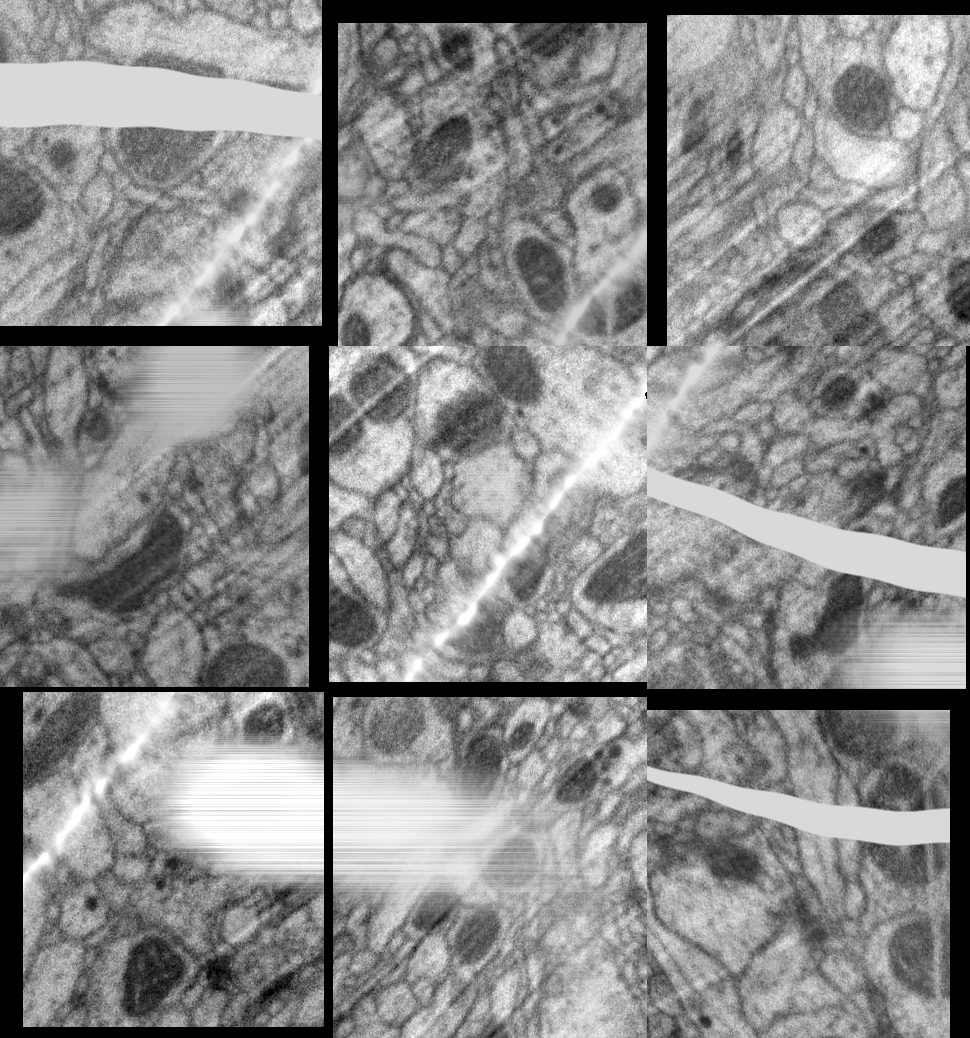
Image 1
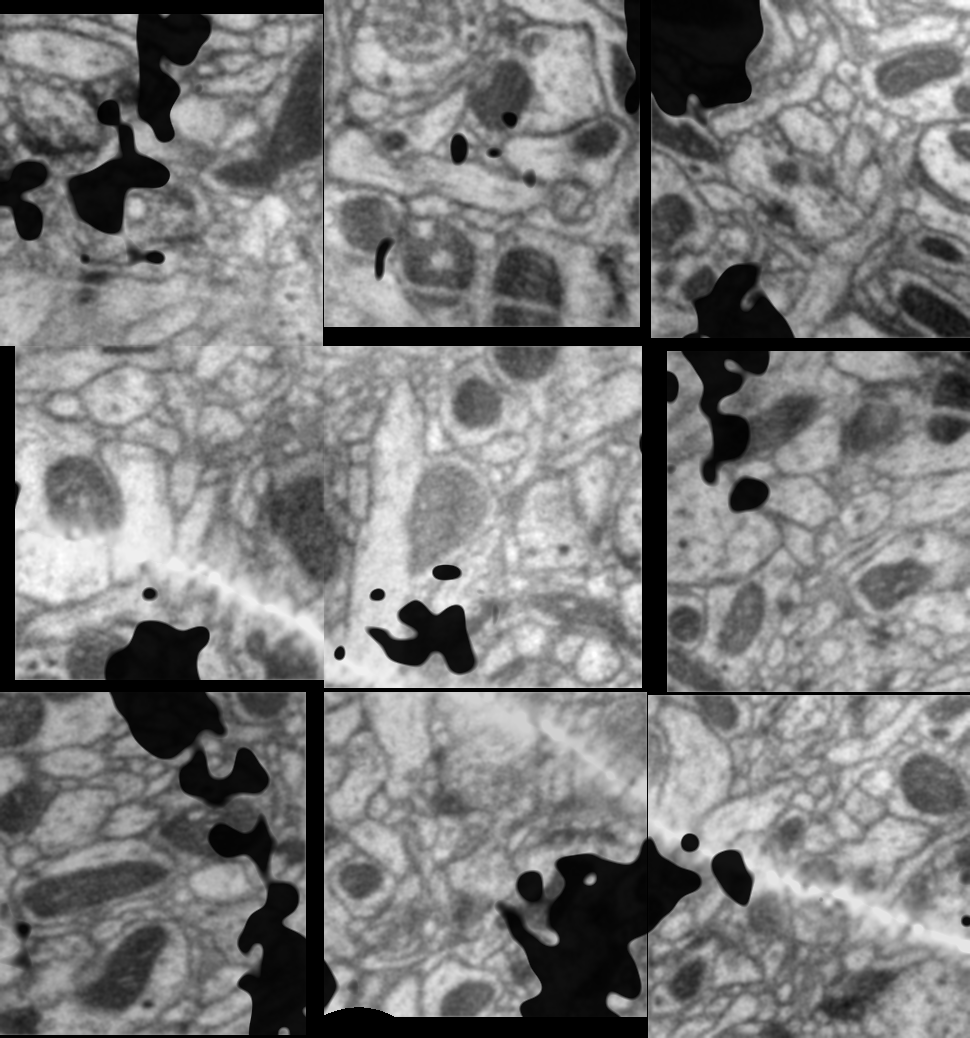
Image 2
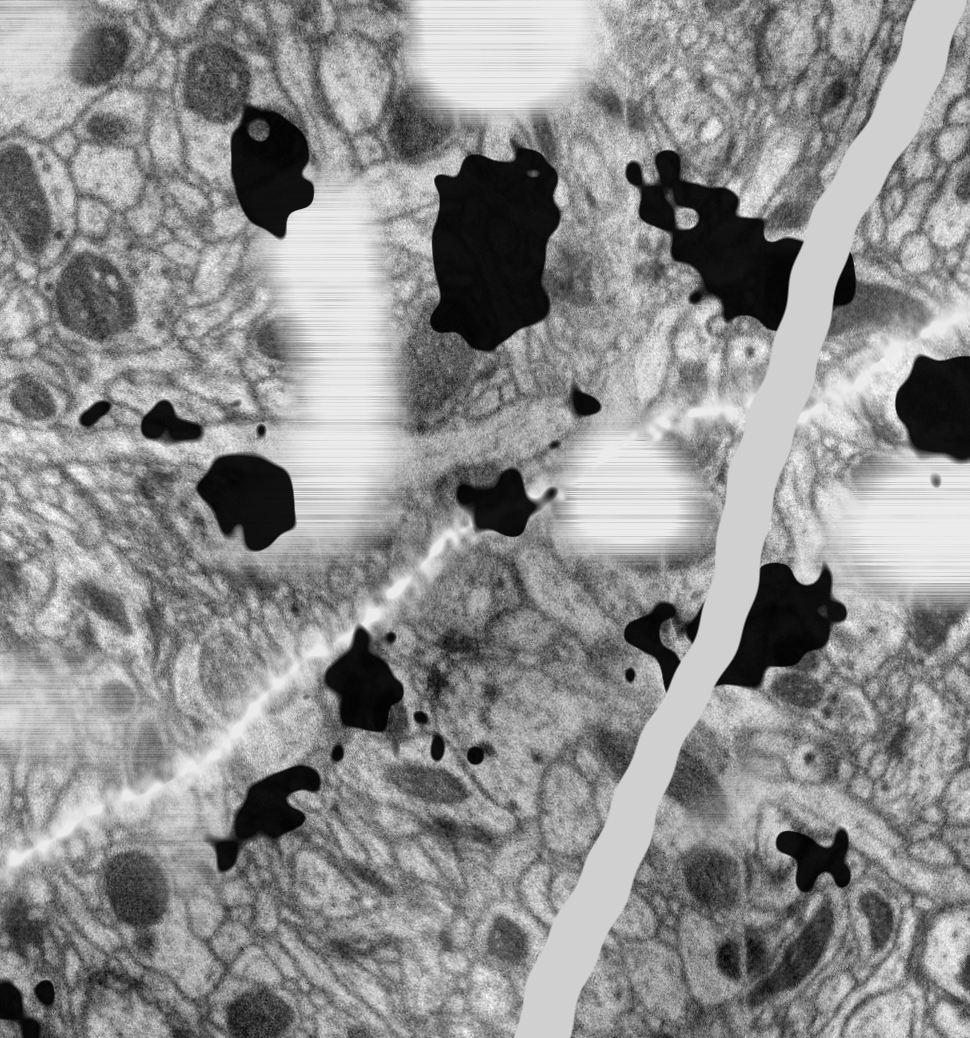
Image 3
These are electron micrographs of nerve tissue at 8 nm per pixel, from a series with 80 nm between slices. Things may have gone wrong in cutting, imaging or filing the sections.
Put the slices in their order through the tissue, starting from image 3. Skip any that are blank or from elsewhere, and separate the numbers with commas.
3, 2, 1

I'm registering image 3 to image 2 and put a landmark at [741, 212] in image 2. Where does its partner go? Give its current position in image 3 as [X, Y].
[884, 716]

